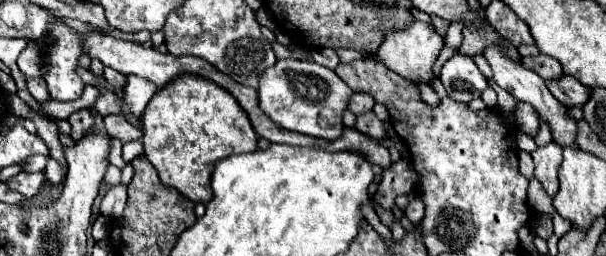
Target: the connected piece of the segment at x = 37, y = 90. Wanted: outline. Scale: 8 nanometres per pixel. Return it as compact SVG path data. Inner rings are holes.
M26 77L26 83L28 83L28 91L30 91L30 95L32 95L38 103L44 103L44 101L50 99L50 95L46 95L46 83L42 83L42 79Z

